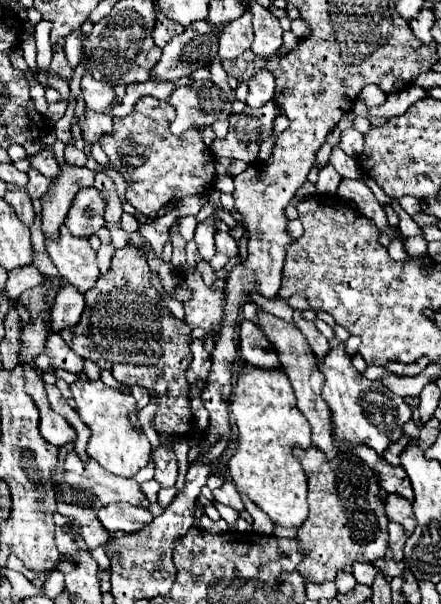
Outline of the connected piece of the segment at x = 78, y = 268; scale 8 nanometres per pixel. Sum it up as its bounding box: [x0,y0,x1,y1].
[45,225,99,293]

